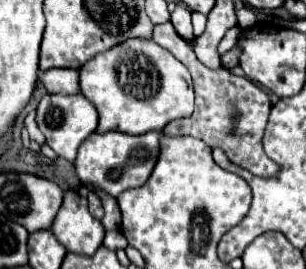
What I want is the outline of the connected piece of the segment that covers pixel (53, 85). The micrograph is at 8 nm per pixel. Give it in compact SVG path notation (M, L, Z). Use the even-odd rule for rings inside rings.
M48 69L40 73L40 81L48 93L78 93L78 71L76 69Z

